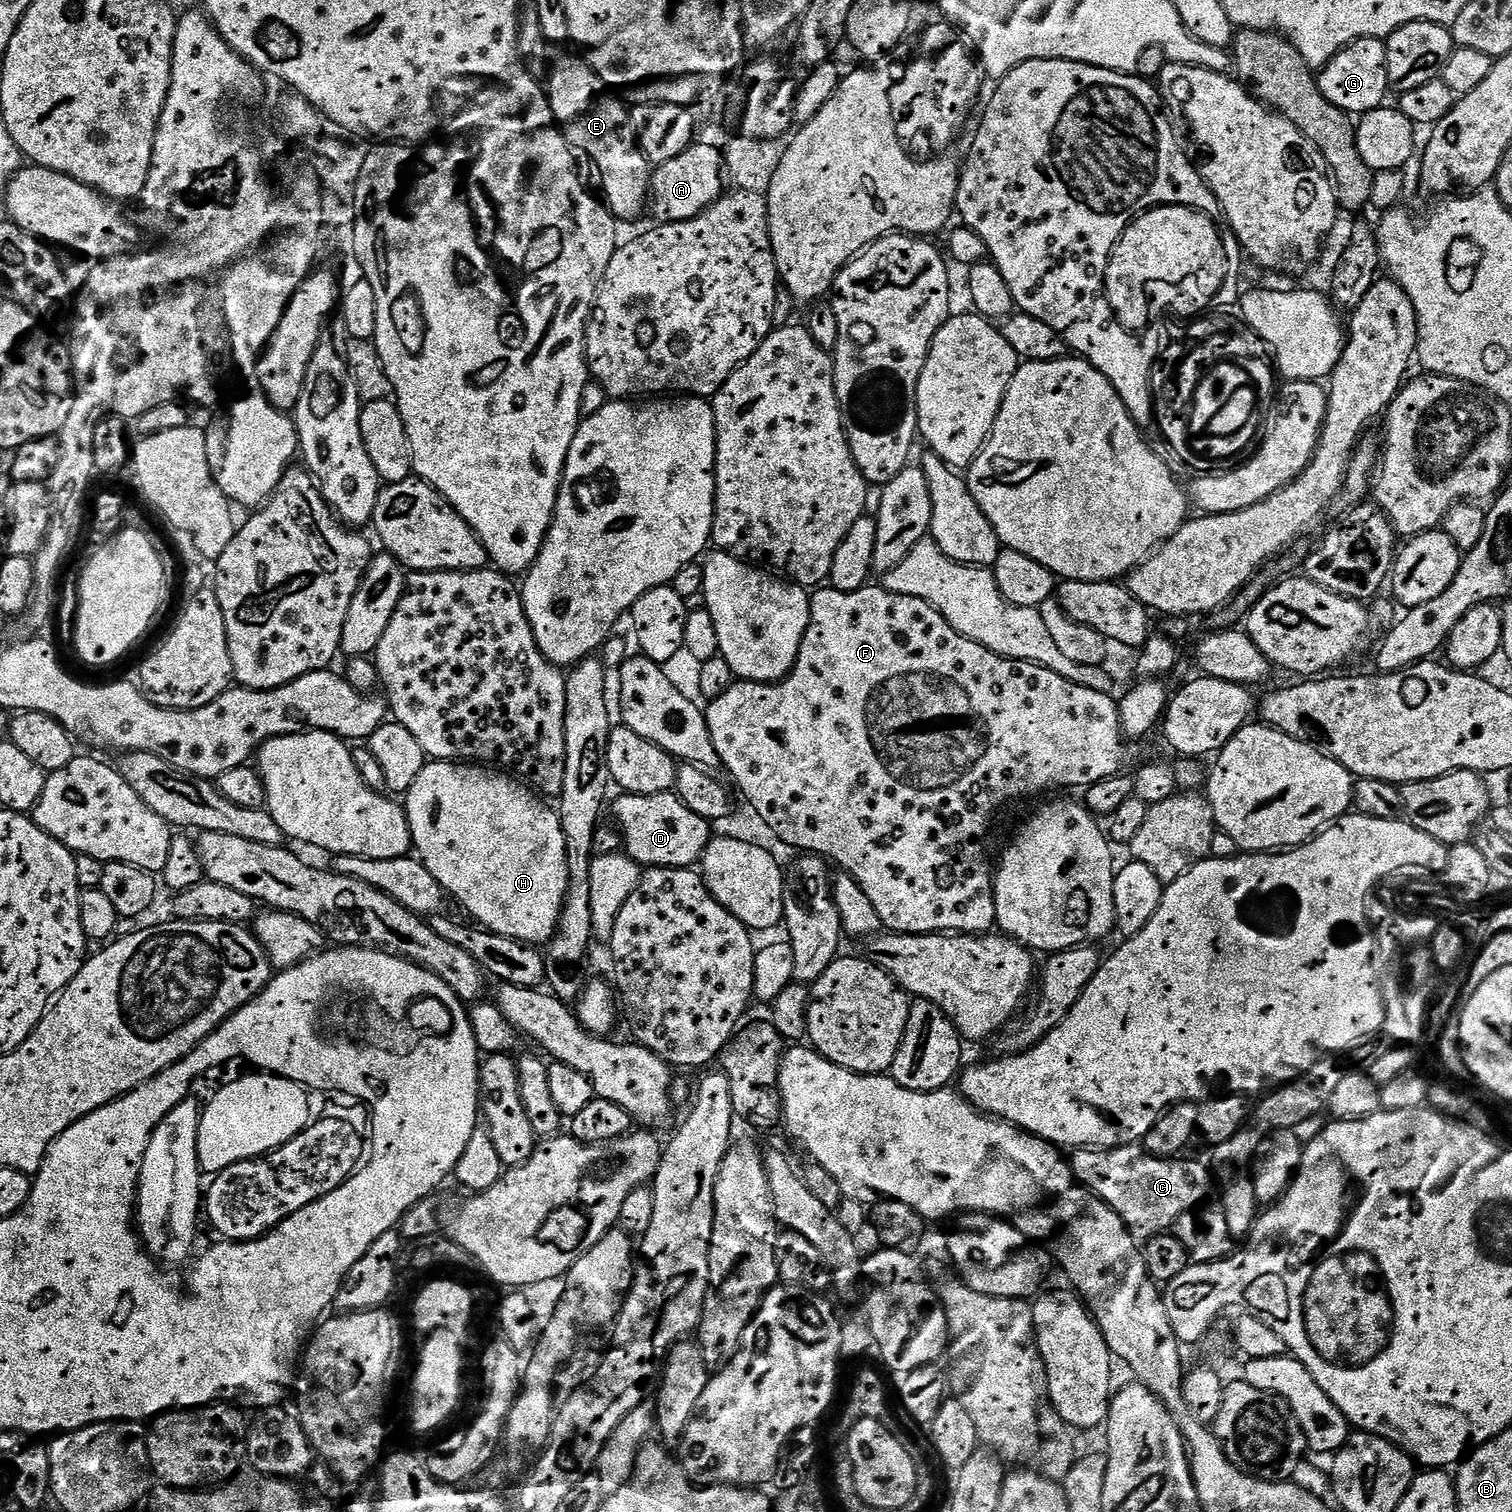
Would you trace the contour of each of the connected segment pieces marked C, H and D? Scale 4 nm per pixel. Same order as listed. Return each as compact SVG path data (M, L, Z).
M1124 1144L1121 1148L1077 1148L1071 1153L1070 1167L1076 1182L1110 1205L1131 1236L1147 1242L1167 1233L1182 1214L1201 1207L1212 1188L1214 1192L1214 1176L1209 1165L1184 1159L1151 1156L1143 1147Z
M447 760L425 763L424 768L418 774L418 778L414 778L414 786L410 786L410 790L406 793L406 800L408 800L408 804L406 803L408 825L410 826L412 847L415 855L420 863L426 866L426 870L430 870L430 874L434 874L434 878L445 893L449 897L456 896L457 902L473 916L471 919L479 927L494 934L502 934L506 938L521 940L523 944L531 944L533 946L547 945L552 935L556 933L556 927L564 909L566 890L568 889L566 838L562 834L559 811L555 807L547 808L544 805L547 803L533 789L511 774L493 770L488 766L477 766L471 762L449 762Z
M675 791L634 796L620 794L613 806L615 827L623 837L623 851L634 862L649 868L692 868L699 865L706 846L713 840L713 825L683 804Z

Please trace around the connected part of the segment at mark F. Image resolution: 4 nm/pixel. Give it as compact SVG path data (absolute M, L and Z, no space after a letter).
M820 586L811 593L808 629L804 635L804 641L792 671L783 680L775 684L755 684L752 680L733 682L730 690L726 690L726 694L722 694L707 705L708 729L712 735L714 750L718 754L723 771L728 771L732 775L733 782L740 787L741 794L745 796L743 799L746 804L758 810L759 815L763 817L763 821L774 830L778 838L793 850L801 848L799 850L801 853L815 854L827 858L835 867L837 864L840 870L843 870L849 876L853 876L858 882L858 886L862 886L862 890L866 890L866 898L870 898L874 910L878 910L878 918L881 925L889 933L907 934L909 936L991 933L997 927L994 864L993 861L988 861L988 856L984 853L984 835L987 834L988 827L992 824L992 815L999 808L1006 807L1011 800L1020 800L1023 796L1036 796L1039 792L1046 791L1047 788L1079 788L1079 790L1085 790L1103 780L1120 776L1122 772L1120 767L1124 764L1124 747L1126 747L1120 730L1120 705L1112 696L1098 694L1098 690L1090 690L1086 686L1078 686L1074 682L1054 674L1054 670L1046 670L1040 663L1032 664L1029 660L1011 660L1005 656L998 655L996 652L991 652L986 646L982 646L978 642L958 634L958 630L954 630L950 626L950 622L946 622L946 618L942 618L942 614L938 614L938 610L934 610L934 606L930 606L922 598L910 598L906 594L894 594L893 592L888 592L883 586L872 587L865 586L858 589L857 592L843 592L831 586Z

